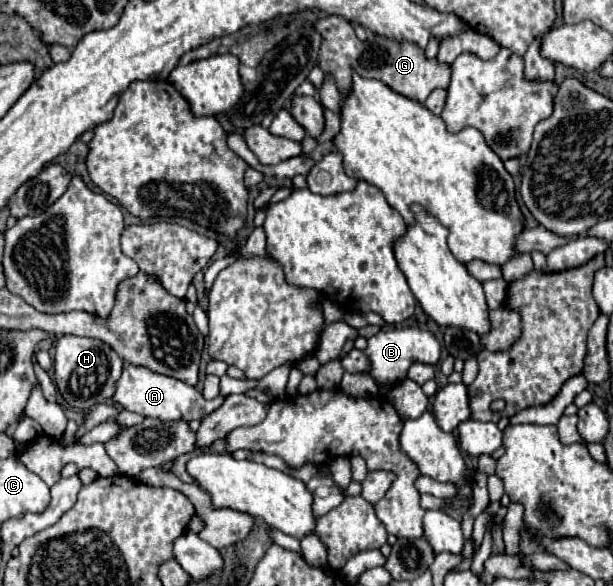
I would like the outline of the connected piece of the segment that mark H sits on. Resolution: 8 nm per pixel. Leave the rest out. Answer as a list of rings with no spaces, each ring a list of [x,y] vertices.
[[[63,335],[57,339],[57,345],[55,345],[53,369],[55,369],[55,385],[65,405],[87,411],[113,397],[115,383],[121,377],[123,361],[107,343],[101,343],[99,339]]]

